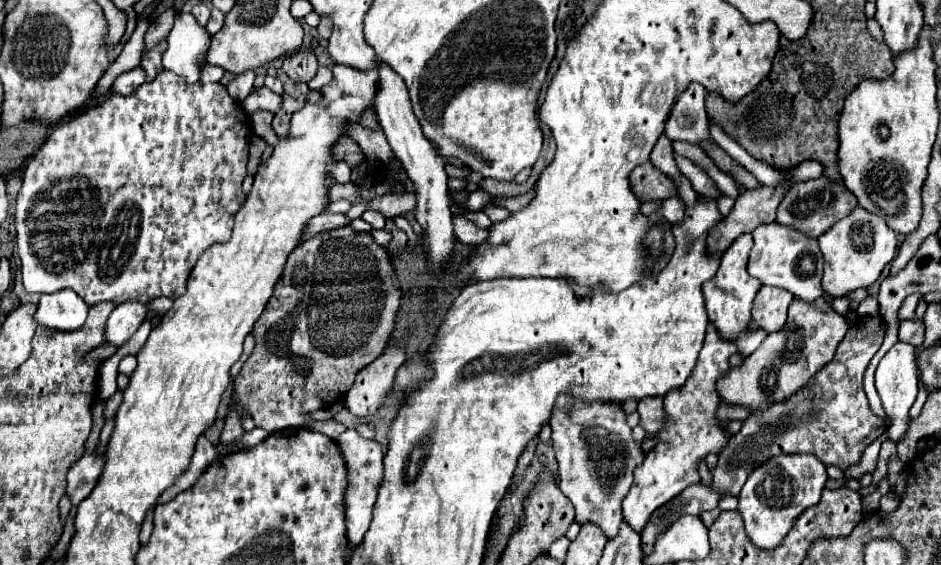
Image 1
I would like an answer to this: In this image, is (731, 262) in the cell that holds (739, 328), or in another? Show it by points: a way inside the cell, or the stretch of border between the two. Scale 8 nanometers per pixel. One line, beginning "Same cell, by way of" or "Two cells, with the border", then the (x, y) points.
Same cell, by way of (746, 315)

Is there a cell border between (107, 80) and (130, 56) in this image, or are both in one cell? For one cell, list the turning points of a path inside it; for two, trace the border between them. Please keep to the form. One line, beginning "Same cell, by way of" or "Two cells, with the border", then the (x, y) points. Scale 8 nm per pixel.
Same cell, by way of (117, 67)

